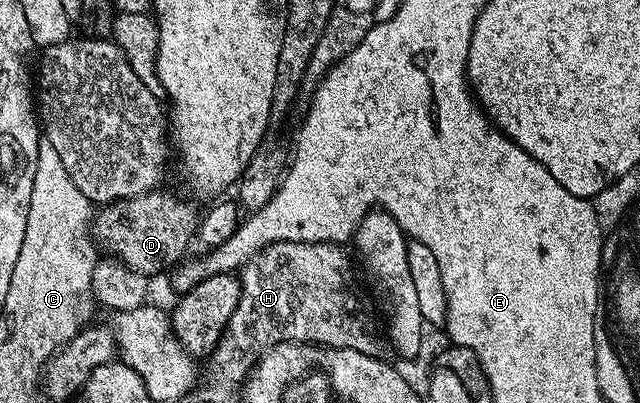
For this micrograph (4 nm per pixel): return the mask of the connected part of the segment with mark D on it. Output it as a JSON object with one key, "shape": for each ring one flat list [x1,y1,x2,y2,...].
{"shape":[[155,189,134,199,105,204,93,216,93,236,99,246,108,249,112,252,109,254,131,270,147,277,178,265,199,228,200,211,170,193,160,192]]}

